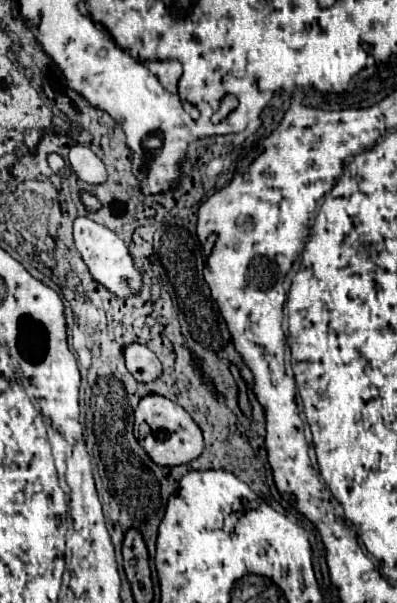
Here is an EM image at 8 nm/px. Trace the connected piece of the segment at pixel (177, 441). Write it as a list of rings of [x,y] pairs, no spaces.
[[[145,395],[139,401],[139,407],[135,409],[135,427],[139,427],[143,421],[151,425],[151,435],[145,439],[139,439],[139,443],[157,465],[173,467],[173,465],[189,463],[201,455],[203,451],[201,429],[191,419],[191,415],[181,405],[173,403],[171,399],[163,395]]]

